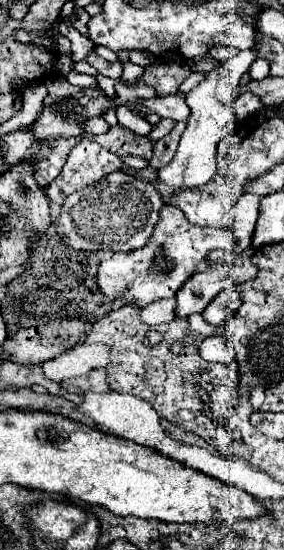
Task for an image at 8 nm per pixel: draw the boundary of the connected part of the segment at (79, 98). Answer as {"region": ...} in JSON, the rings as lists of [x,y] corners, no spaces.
{"region":[[[53,77],[45,81],[47,87],[47,97],[43,101],[43,109],[37,115],[37,119],[33,121],[33,125],[29,125],[29,131],[33,133],[35,139],[59,139],[61,135],[73,135],[79,137],[83,133],[85,121],[89,117],[99,117],[103,115],[107,109],[115,107],[115,99],[107,95],[101,87],[75,87],[71,83],[67,83],[63,77]]]}

